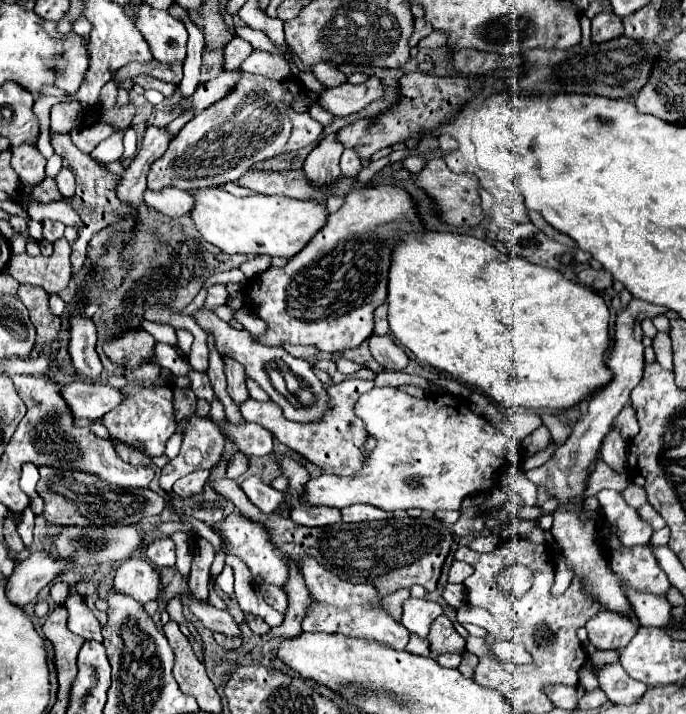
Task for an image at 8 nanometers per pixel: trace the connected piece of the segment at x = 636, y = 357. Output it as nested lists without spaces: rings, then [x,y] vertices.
[[[633,298],[617,314],[617,322],[615,322],[615,344],[613,344],[613,350],[611,350],[611,354],[607,358],[607,366],[613,372],[613,380],[607,384],[607,388],[603,388],[601,392],[597,392],[597,396],[593,396],[589,400],[587,412],[573,426],[571,438],[563,446],[559,446],[557,452],[543,466],[525,472],[527,480],[531,480],[535,486],[547,486],[547,492],[551,496],[559,498],[561,504],[569,502],[573,496],[579,496],[585,490],[587,468],[597,458],[601,442],[607,436],[607,432],[611,430],[613,420],[623,410],[623,406],[629,404],[629,394],[637,386],[637,382],[641,380],[641,374],[643,374],[643,344],[641,344],[643,332],[641,332],[641,320],[643,318],[655,318],[655,316],[659,316],[663,312],[667,312],[663,306],[653,306],[649,302]]]

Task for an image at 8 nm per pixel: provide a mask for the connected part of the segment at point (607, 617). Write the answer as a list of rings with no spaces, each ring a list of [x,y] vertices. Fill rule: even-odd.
[[[597,612],[587,624],[589,642],[599,650],[621,650],[629,644],[629,640],[637,634],[639,624],[629,620],[629,616],[617,616],[617,612]]]

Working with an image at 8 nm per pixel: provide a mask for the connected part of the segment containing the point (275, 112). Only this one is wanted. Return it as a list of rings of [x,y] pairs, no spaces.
[[[243,72],[239,84],[231,90],[231,94],[225,96],[221,102],[213,104],[211,108],[199,112],[191,122],[187,122],[181,128],[181,132],[171,140],[167,152],[151,164],[149,174],[147,174],[147,188],[161,190],[165,186],[177,186],[181,190],[201,190],[201,188],[211,188],[211,186],[219,186],[225,182],[235,182],[255,162],[281,154],[289,140],[289,134],[291,134],[289,104],[299,92],[301,92],[301,82],[297,82],[293,78],[277,82],[277,80],[269,80],[265,76]]]

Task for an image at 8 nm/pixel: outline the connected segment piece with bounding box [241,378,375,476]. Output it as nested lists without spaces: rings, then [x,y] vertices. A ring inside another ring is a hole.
[[[349,378],[339,384],[329,386],[331,410],[325,414],[325,418],[321,422],[309,422],[309,424],[291,422],[281,414],[281,408],[277,408],[277,404],[273,404],[271,400],[257,402],[253,398],[249,398],[249,400],[245,400],[245,404],[241,404],[241,414],[247,422],[253,420],[253,422],[265,426],[269,432],[273,432],[277,436],[279,442],[283,442],[291,450],[299,452],[301,456],[305,456],[307,460],[311,460],[313,464],[323,468],[325,474],[351,476],[351,474],[359,472],[363,466],[363,460],[365,460],[363,444],[367,440],[363,422],[355,416],[353,406],[355,406],[357,398],[365,392],[369,392],[373,386],[375,386],[375,380],[357,380],[357,378]]]

